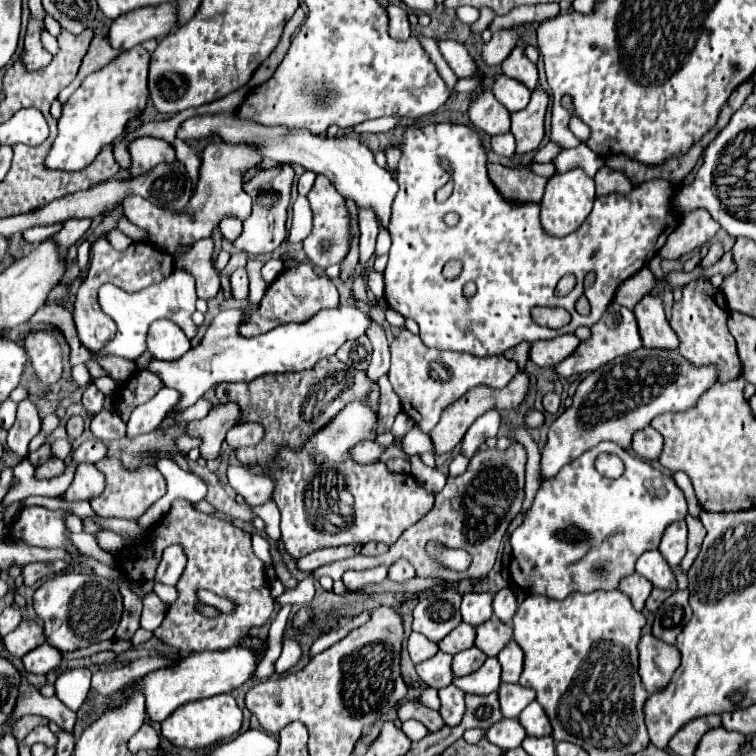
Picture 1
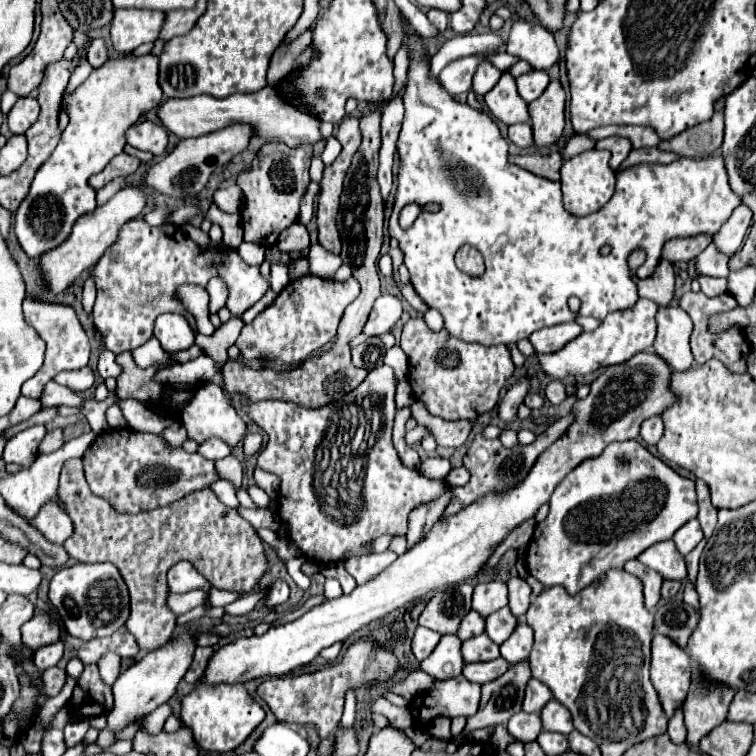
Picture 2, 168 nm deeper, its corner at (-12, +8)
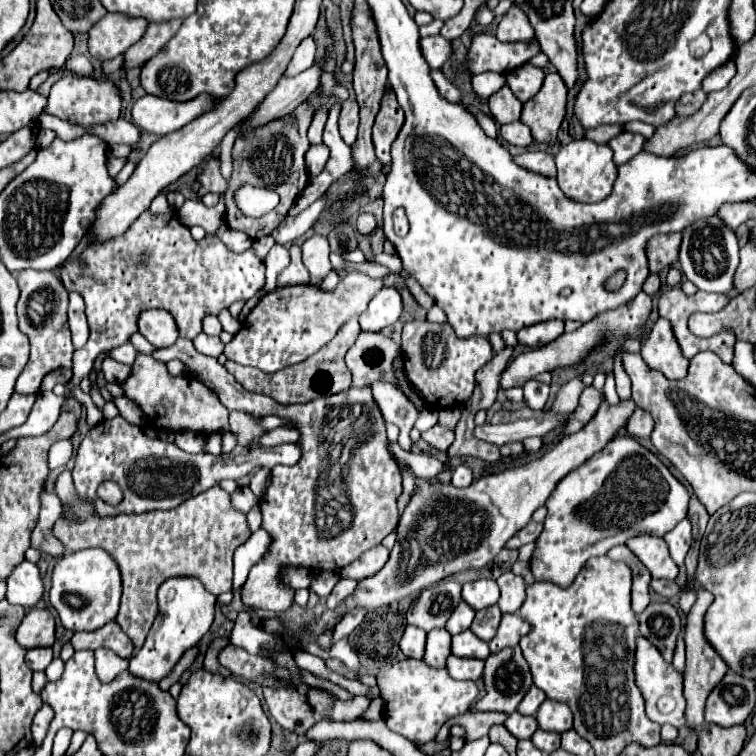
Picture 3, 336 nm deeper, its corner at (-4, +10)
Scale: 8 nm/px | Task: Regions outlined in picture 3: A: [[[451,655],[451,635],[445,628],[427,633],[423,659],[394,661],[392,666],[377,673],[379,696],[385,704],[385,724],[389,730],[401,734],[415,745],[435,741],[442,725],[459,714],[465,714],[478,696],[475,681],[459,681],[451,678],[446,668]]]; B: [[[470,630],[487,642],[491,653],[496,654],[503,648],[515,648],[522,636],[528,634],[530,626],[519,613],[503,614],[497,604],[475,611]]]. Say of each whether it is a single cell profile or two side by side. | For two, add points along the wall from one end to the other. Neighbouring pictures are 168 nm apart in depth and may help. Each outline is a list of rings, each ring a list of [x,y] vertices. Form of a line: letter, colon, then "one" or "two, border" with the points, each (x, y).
A: two, border (423, 659), (432, 668), (445, 668)
B: two, border (503, 614), (496, 632), (489, 642)

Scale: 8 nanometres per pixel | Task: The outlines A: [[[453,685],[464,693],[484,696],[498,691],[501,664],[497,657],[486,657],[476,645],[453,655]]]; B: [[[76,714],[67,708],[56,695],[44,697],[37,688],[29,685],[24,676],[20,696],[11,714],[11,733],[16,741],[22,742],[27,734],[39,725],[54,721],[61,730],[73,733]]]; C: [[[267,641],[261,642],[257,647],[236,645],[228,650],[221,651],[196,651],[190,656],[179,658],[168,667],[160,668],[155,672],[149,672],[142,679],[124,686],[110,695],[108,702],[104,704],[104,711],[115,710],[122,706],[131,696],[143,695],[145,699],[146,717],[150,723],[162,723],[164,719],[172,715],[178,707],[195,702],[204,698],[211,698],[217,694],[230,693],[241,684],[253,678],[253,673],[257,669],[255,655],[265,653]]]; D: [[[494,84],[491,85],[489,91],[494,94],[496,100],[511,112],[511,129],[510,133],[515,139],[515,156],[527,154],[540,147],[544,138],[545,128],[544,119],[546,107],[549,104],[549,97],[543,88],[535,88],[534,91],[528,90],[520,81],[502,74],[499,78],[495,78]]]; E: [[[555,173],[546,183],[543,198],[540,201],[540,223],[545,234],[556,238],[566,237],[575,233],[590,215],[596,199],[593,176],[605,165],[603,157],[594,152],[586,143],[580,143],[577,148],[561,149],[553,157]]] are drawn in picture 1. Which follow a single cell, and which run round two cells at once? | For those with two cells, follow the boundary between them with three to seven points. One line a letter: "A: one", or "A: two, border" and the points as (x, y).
A: two, border (487, 657), (479, 668), (466, 675), (455, 677)
B: two, border (49, 720), (43, 715), (26, 714), (10, 724)
C: one
D: two, border (531, 91), (527, 104), (523, 108), (511, 113)
E: two, border (555, 173), (580, 168), (592, 177)

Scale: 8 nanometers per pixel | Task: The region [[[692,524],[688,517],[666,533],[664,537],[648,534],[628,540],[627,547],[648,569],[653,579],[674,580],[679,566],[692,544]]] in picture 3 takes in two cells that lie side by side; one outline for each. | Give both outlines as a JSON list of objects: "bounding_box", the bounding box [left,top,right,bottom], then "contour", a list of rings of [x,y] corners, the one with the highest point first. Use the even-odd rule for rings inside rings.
[{"bounding_box":[663,517,692,567],"contour":[[[688,517],[680,521],[673,530],[670,530],[663,537],[668,545],[670,557],[678,567],[685,562],[685,556],[692,544],[692,537],[692,524]]]},{"bounding_box":[627,534,679,580],"contour":[[[643,534],[628,540],[627,547],[648,569],[653,579],[674,580],[678,576],[679,567],[670,557],[663,537]]]}]

